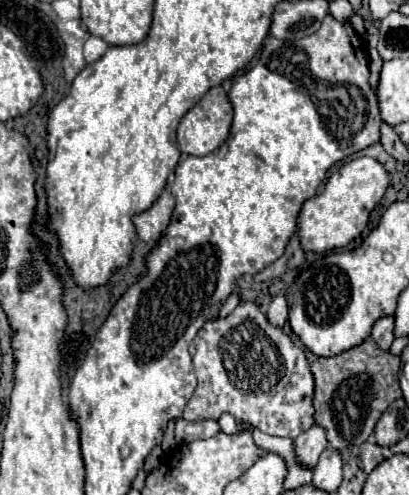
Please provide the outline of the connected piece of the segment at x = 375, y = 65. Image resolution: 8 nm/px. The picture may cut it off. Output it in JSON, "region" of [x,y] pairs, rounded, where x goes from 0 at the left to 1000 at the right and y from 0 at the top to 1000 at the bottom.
{"region":[[[902,99],[902,143],[907,143],[907,156],[902,156],[902,168],[907,168],[907,176],[917,180],[922,176],[922,168],[927,168],[927,143],[932,143],[932,135],[936,135],[936,119],[927,115],[927,107],[922,107],[922,99]]]}

